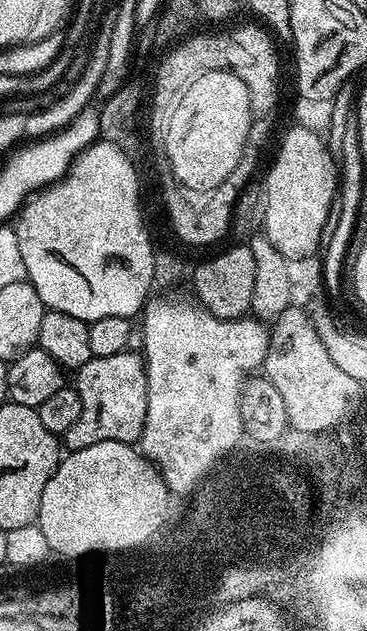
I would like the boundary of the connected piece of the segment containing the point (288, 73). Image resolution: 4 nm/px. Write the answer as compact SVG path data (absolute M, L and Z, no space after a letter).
M251 18L246 21L251 27L263 33L267 37L267 43L271 45L272 56L275 56L275 100L272 101L271 108L258 110L251 99L251 86L243 76L237 75L235 80L240 80L243 89L247 91L247 134L245 134L245 146L242 148L242 155L249 156L251 153L256 157L254 179L267 181L273 175L274 168L279 168L279 160L283 153L283 148L287 148L287 136L291 136L298 128L299 123L295 114L295 106L299 97L298 90L302 87L302 77L300 76L299 41L296 40L295 26L293 22L287 23L287 40L283 40L283 32L275 28L275 24Z

